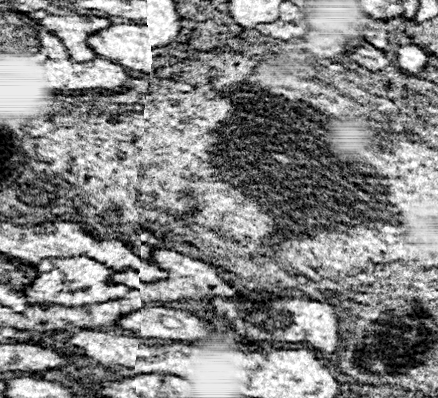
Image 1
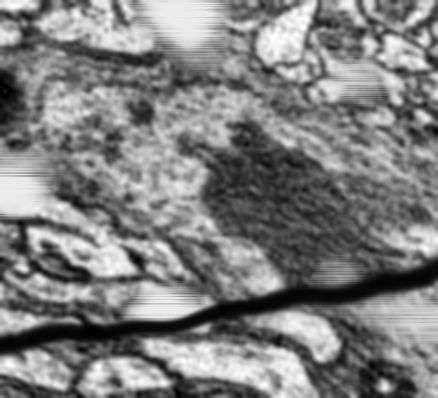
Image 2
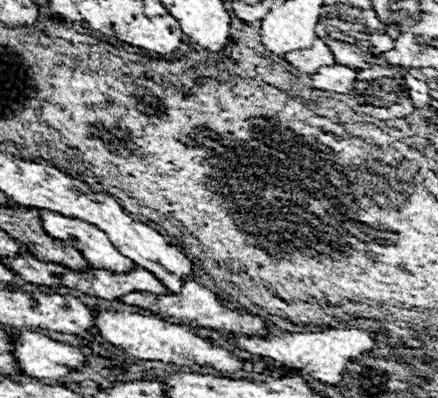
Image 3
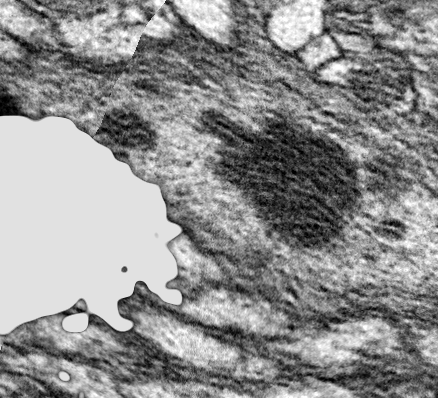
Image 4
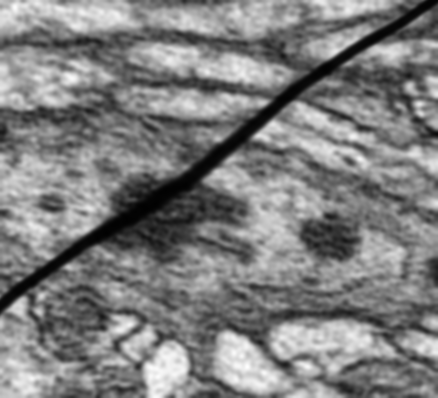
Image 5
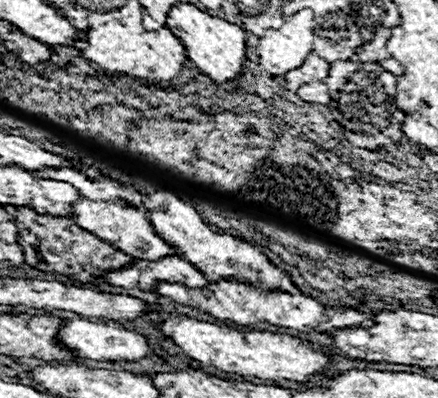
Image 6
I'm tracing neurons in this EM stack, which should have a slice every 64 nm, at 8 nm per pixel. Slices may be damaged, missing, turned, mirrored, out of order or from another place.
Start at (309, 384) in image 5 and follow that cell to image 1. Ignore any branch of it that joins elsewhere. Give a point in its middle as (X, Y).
(72, 29)

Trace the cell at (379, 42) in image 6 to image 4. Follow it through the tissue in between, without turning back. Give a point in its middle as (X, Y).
(403, 42)

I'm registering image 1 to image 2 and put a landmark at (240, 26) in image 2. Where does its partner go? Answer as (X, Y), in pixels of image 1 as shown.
(212, 1)

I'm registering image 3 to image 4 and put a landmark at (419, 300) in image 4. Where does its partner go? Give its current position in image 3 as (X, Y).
(414, 311)

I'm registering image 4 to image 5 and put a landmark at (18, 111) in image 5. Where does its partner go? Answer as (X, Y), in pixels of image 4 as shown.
(418, 319)

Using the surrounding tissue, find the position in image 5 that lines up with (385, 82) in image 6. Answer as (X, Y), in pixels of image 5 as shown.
(54, 343)

